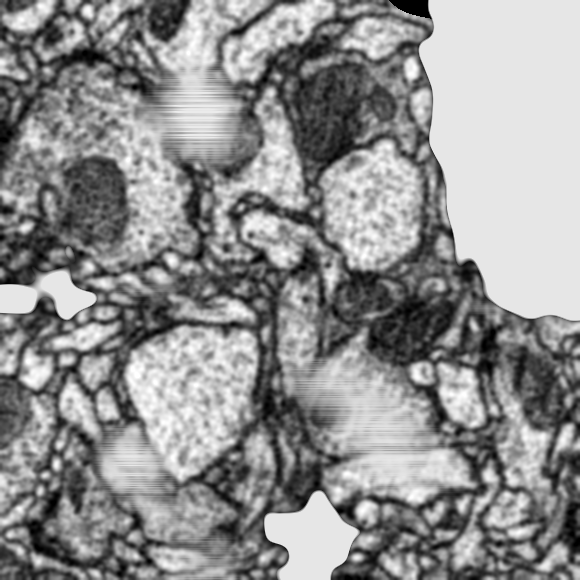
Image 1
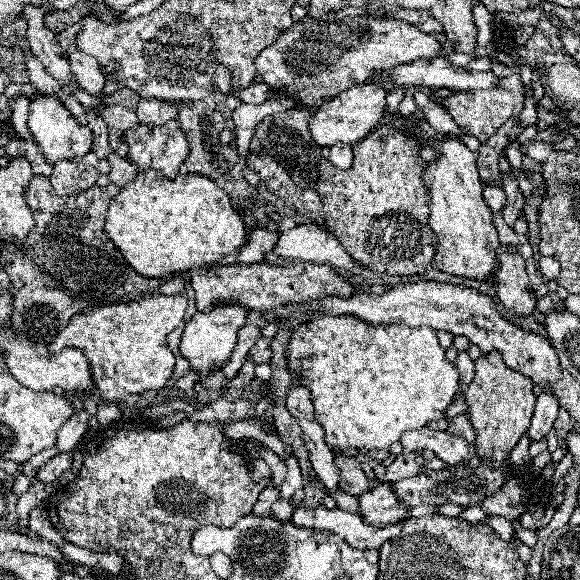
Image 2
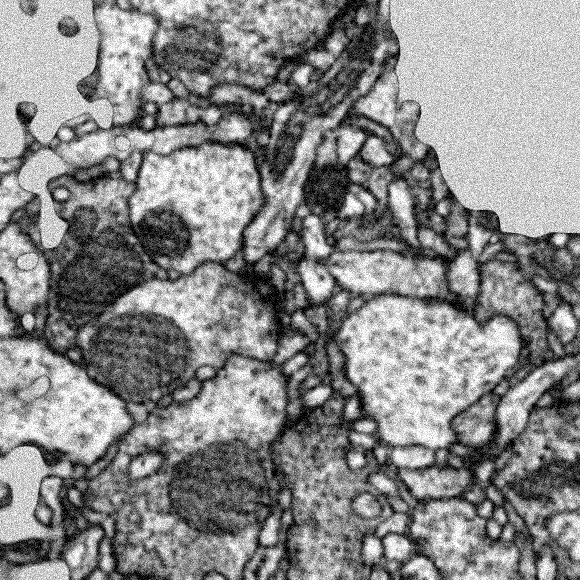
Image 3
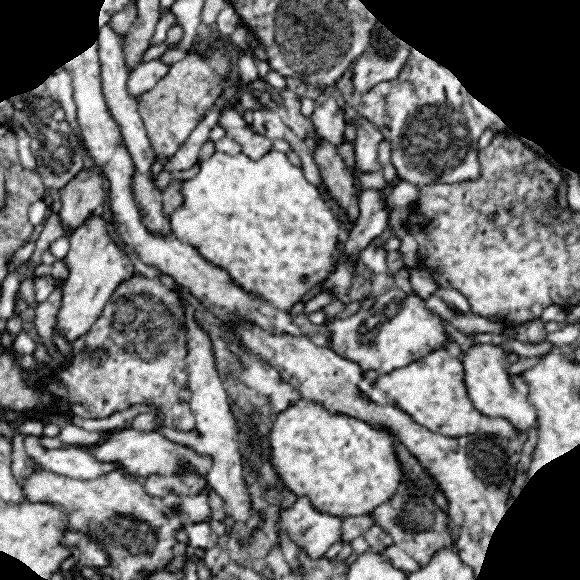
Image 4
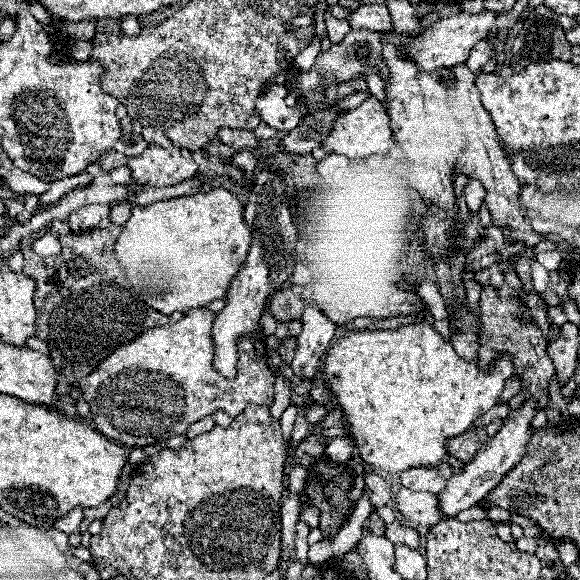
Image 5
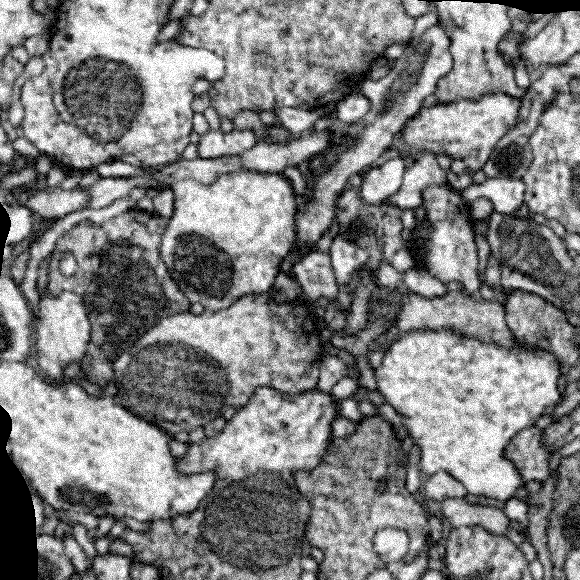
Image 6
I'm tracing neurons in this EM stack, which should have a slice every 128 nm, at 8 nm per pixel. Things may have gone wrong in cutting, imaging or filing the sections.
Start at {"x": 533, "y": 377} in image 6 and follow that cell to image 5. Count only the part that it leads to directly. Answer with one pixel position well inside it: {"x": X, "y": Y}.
{"x": 404, "y": 393}

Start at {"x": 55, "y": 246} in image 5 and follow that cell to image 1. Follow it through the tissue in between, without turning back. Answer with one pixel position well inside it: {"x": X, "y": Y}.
{"x": 412, "y": 69}

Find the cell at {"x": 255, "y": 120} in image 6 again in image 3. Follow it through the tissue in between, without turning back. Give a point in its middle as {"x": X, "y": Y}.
{"x": 230, "y": 95}

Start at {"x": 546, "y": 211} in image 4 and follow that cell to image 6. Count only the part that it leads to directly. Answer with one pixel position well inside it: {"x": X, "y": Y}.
{"x": 238, "y": 555}

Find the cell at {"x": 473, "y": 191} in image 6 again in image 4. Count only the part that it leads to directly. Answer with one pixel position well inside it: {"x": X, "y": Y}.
{"x": 42, "y": 286}

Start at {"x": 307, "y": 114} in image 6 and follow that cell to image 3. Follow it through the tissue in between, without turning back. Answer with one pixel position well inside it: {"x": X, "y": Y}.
{"x": 301, "y": 77}

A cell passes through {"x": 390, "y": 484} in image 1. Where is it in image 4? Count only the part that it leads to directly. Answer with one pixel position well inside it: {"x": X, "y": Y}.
{"x": 97, "y": 265}

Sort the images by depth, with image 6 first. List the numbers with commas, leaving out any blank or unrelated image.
6, 3, 5, 1, 2, 4

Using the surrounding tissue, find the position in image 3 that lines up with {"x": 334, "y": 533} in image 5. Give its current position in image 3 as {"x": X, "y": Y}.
{"x": 316, "y": 505}

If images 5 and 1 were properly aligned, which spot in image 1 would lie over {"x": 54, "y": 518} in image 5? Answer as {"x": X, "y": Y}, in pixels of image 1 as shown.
{"x": 139, "y": 38}

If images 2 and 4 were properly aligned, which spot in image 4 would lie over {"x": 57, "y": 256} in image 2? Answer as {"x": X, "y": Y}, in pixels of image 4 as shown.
{"x": 435, "y": 497}

